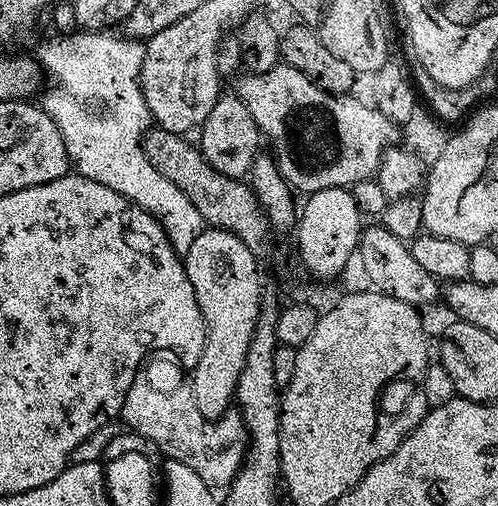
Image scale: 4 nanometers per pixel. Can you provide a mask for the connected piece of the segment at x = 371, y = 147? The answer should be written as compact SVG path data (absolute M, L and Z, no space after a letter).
M356 95L338 96L336 100L301 100L301 96L269 96L244 100L251 112L257 128L273 149L271 154L277 168L298 193L308 194L328 188L349 188L360 180L372 180L381 165L381 155L385 149L396 145L398 125L388 120L372 103L356 100Z

